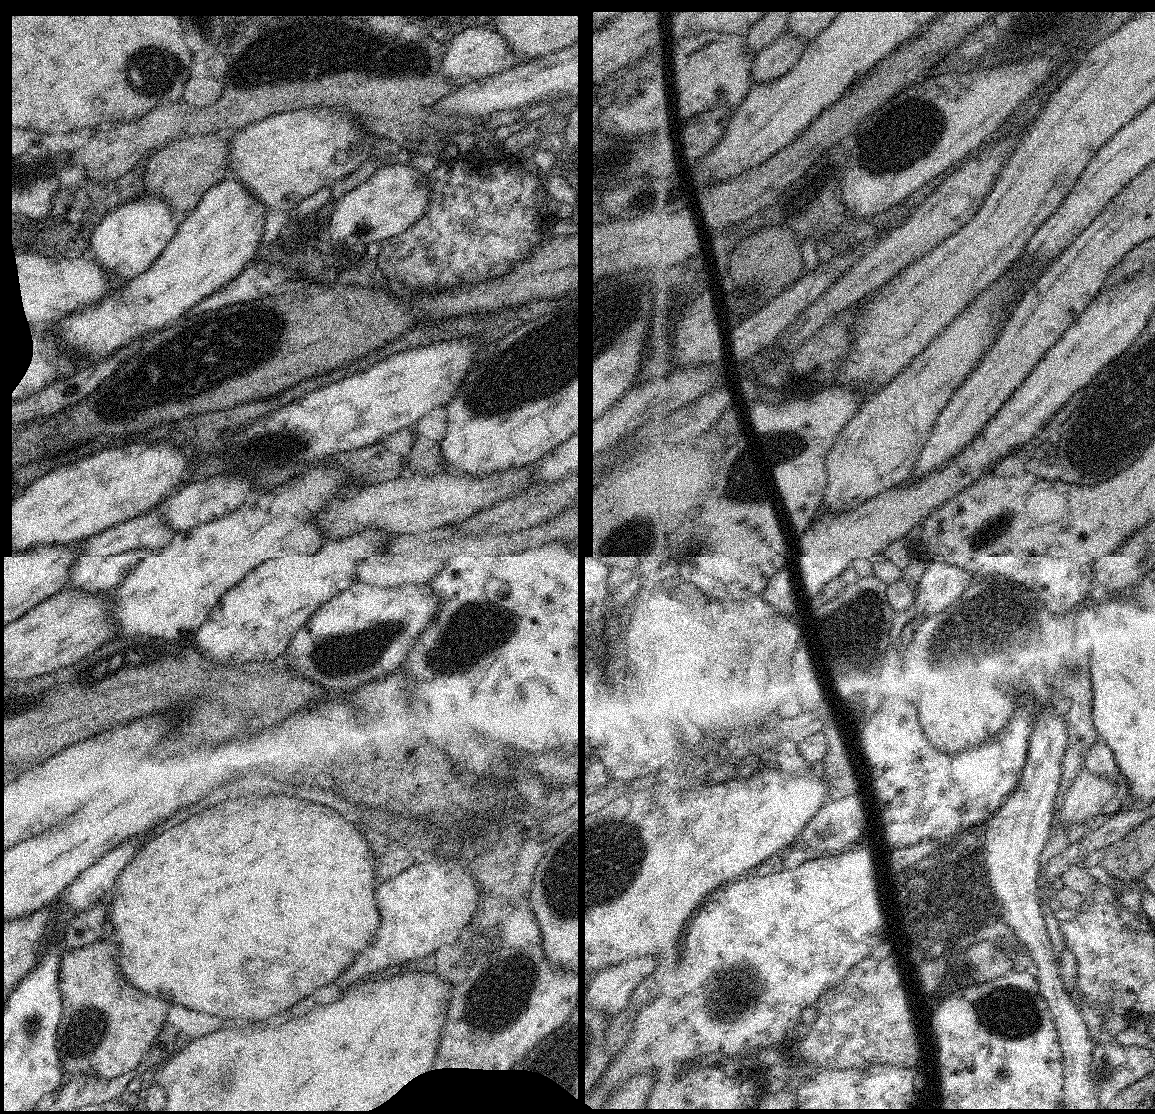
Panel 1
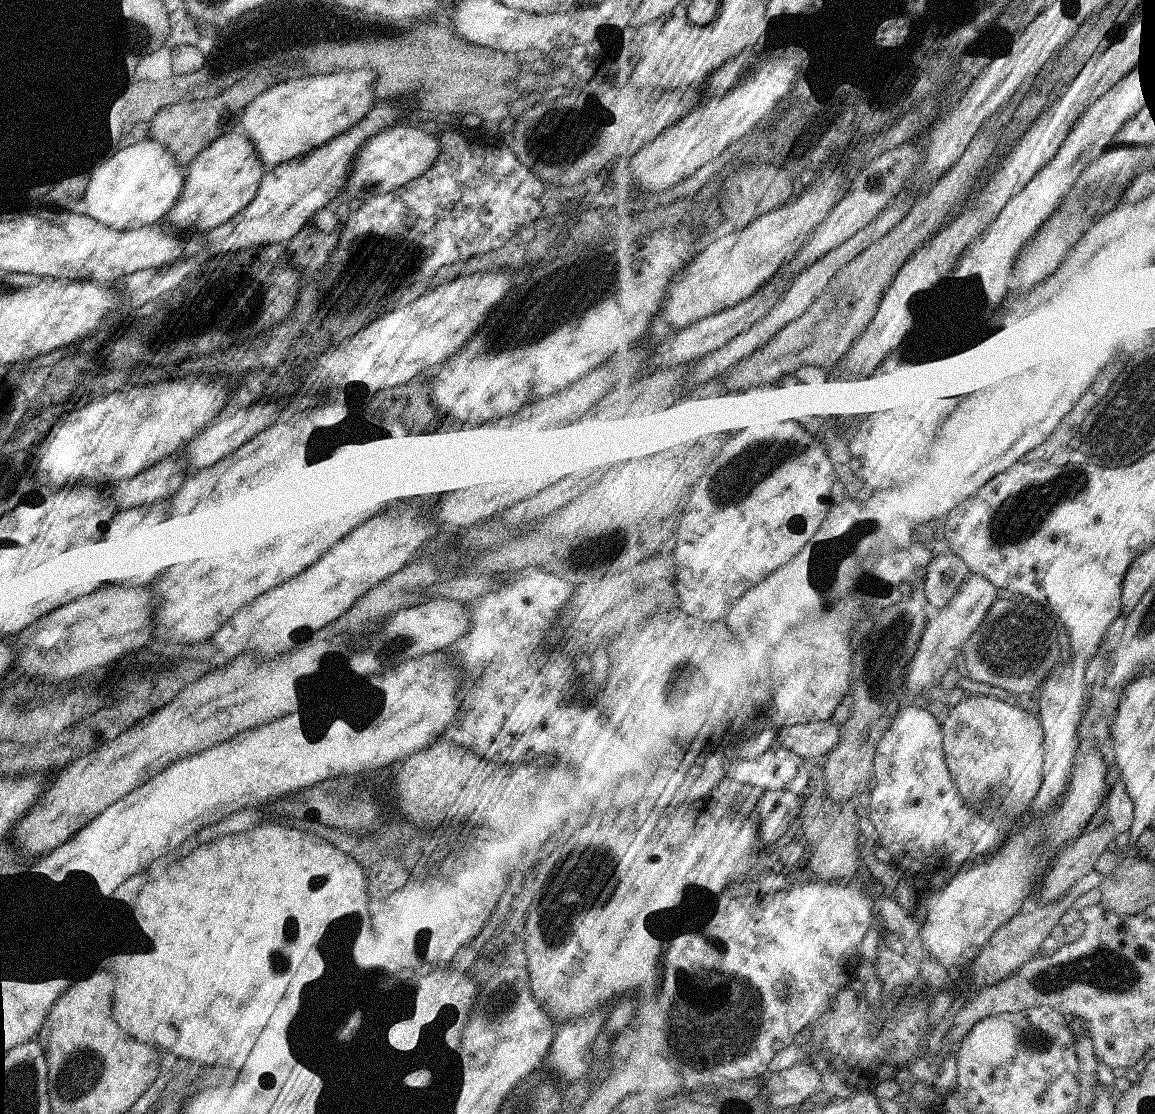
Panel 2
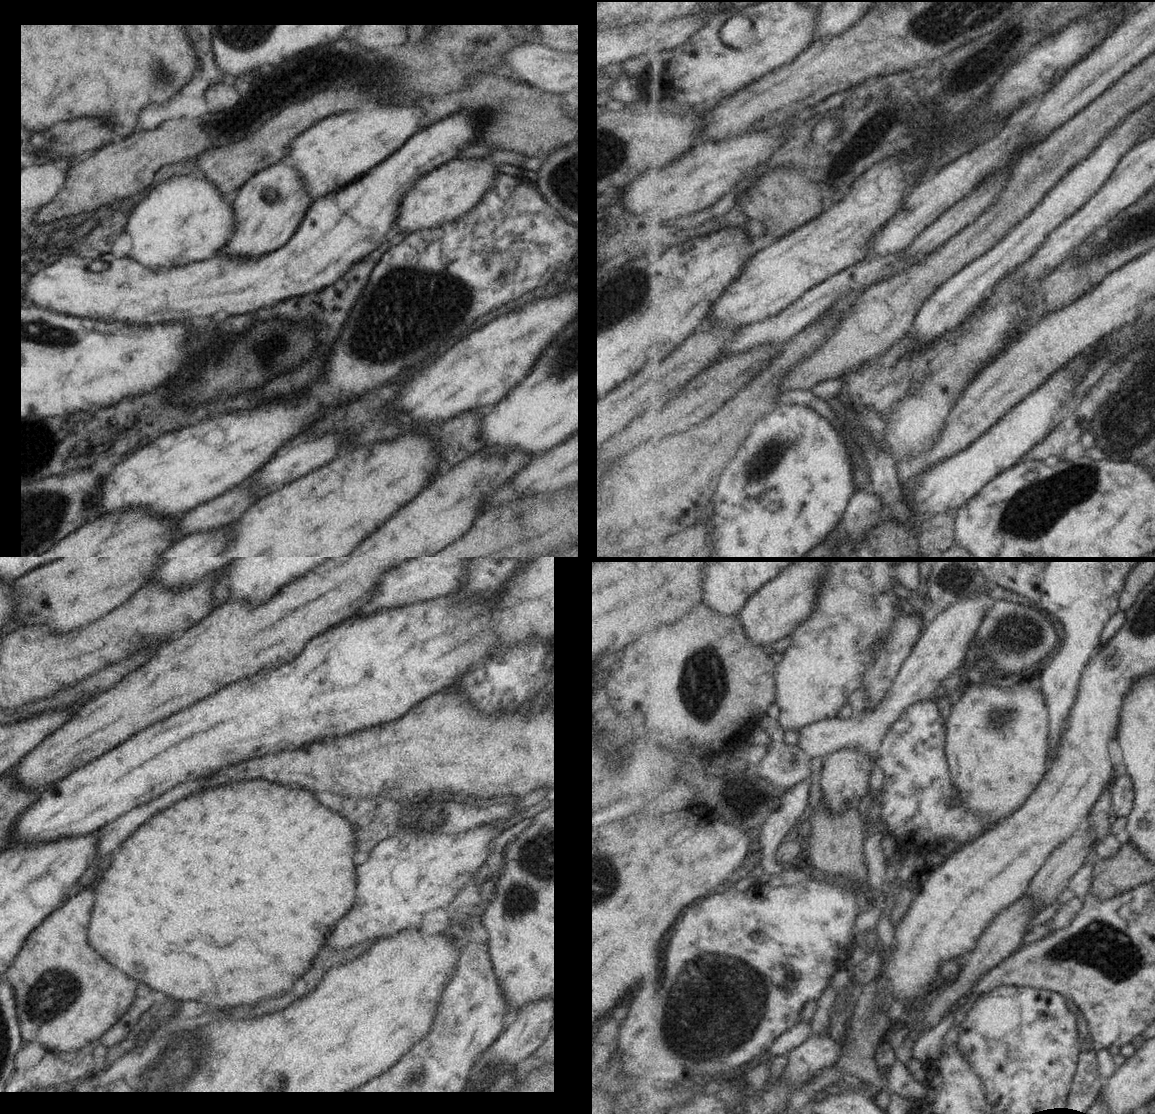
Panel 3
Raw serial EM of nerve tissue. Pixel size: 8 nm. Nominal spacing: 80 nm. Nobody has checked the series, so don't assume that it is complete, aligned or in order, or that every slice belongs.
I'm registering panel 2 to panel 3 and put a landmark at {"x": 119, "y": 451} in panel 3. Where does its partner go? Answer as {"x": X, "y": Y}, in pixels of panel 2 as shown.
{"x": 83, "y": 403}

